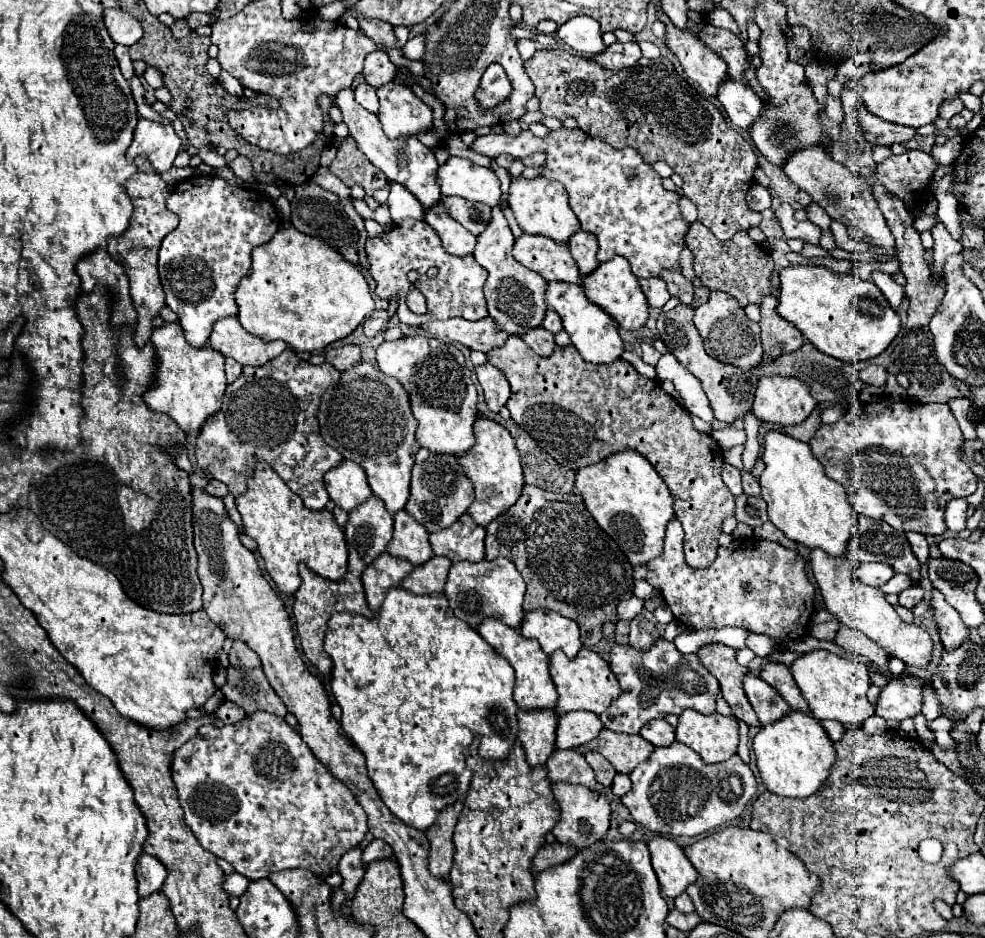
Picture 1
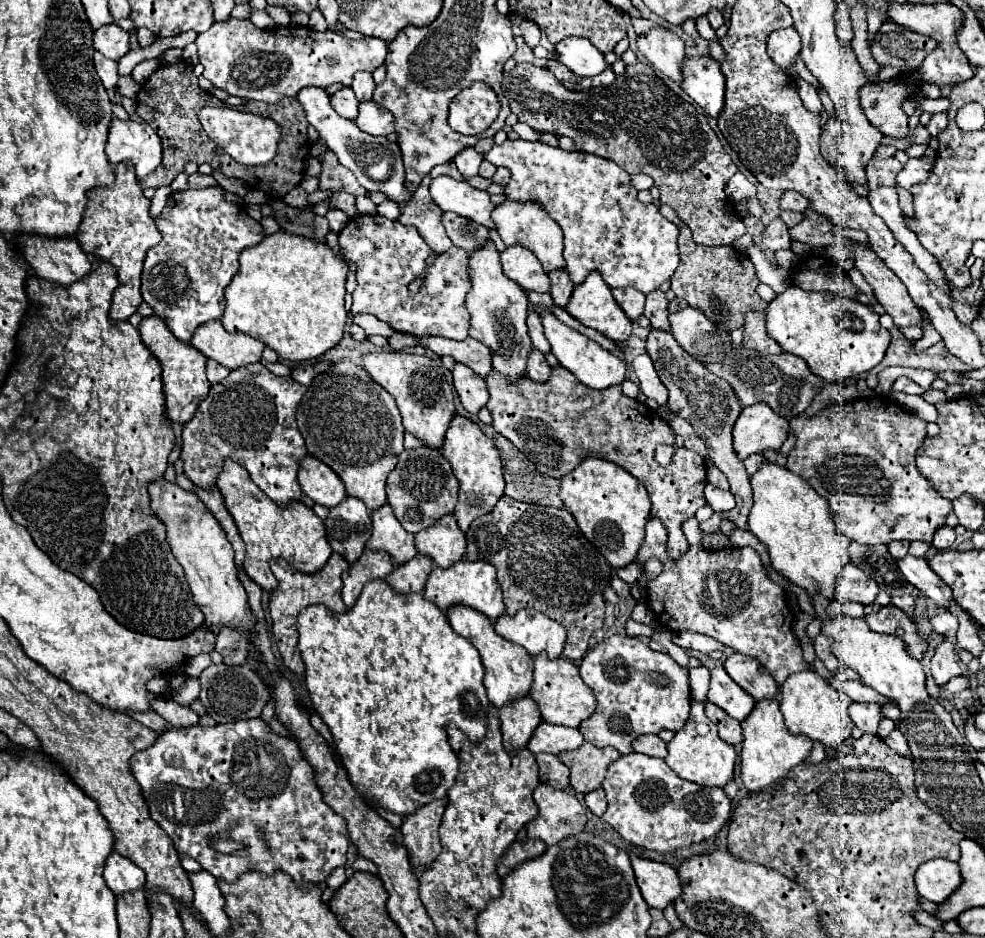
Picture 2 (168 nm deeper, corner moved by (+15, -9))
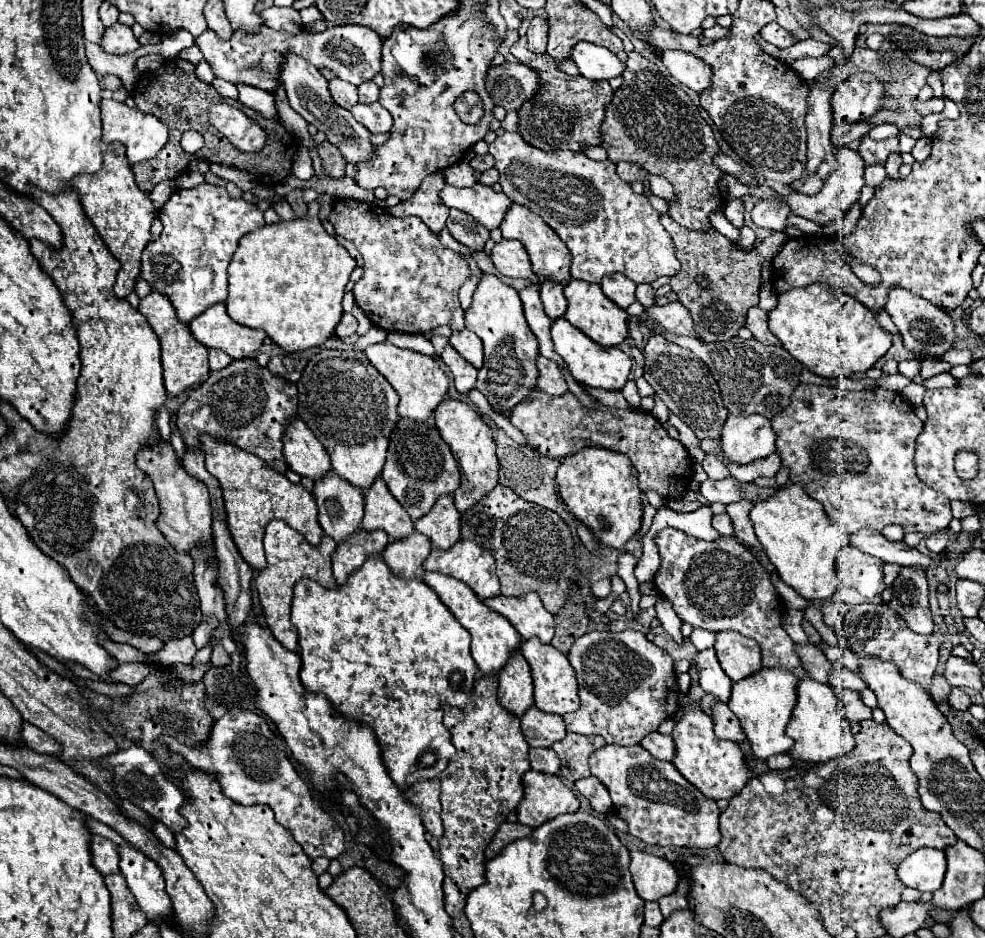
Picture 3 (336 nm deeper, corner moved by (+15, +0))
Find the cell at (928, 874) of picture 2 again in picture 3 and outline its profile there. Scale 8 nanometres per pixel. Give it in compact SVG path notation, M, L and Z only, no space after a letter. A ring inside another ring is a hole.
M917 849L909 855L897 869L899 879L913 889L923 891L937 891L943 883L947 871L947 859L943 851L937 849Z

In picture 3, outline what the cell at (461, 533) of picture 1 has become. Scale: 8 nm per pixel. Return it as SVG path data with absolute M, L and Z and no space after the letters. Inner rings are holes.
M443 495L441 501L437 501L425 517L415 521L415 531L429 537L437 549L451 549L461 539L459 513L453 505L453 497Z

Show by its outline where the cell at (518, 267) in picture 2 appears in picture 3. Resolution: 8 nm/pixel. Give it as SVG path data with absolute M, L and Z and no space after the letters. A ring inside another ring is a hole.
M501 239L491 251L491 261L501 275L521 277L521 279L535 279L537 277L531 269L529 255L527 255L525 247L521 245L521 241Z

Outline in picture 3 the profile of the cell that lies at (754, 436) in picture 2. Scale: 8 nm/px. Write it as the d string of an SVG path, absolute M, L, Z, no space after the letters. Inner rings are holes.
M729 415L721 435L721 447L733 463L751 463L775 451L777 435L763 415Z

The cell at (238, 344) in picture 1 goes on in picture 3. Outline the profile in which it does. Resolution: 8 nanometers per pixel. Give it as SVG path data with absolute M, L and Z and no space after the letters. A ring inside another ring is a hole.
M217 303L203 311L189 323L189 329L199 343L209 349L221 349L231 359L243 359L259 353L265 339L265 331L235 323L225 311L225 303Z

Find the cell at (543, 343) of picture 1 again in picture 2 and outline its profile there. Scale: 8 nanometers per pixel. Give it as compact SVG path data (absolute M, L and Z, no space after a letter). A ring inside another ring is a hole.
M531 352L529 354L529 360L527 360L527 376L533 380L533 382L545 382L549 380L551 376L551 366L547 364L545 356L541 352Z

